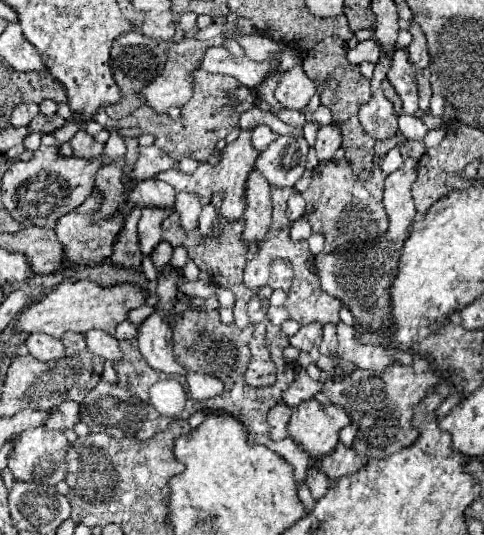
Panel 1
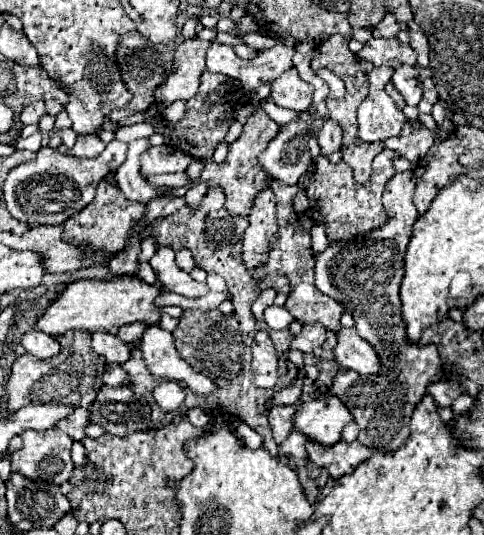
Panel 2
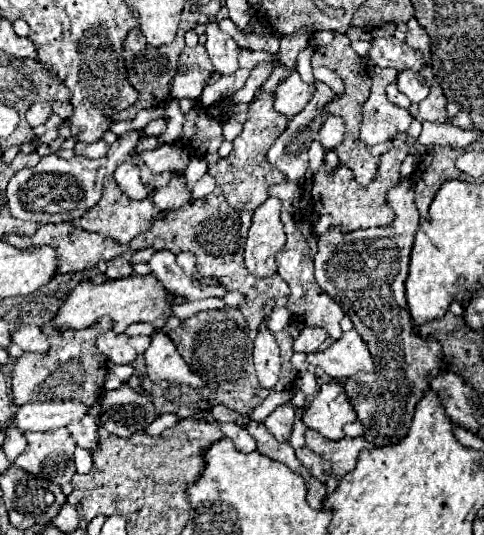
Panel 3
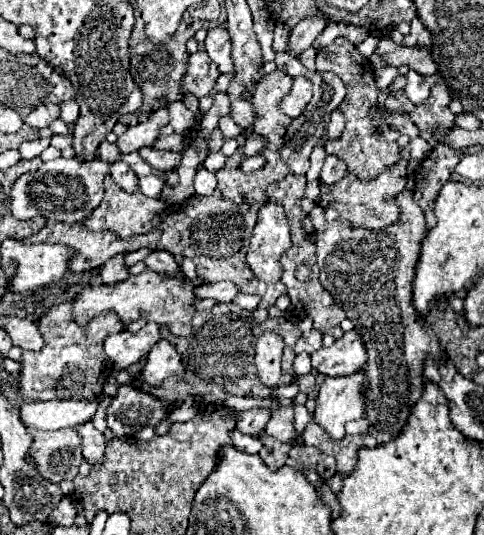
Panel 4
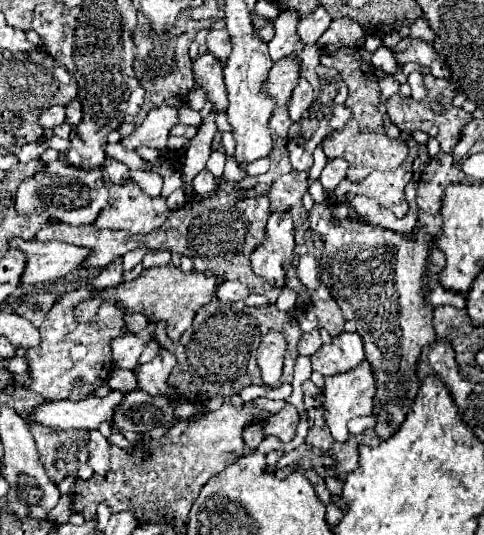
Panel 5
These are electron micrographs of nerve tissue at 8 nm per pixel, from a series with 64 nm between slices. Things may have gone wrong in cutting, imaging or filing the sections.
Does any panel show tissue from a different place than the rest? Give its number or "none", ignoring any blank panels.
none

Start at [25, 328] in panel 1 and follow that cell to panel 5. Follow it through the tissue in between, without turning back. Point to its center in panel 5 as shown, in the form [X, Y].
[168, 294]

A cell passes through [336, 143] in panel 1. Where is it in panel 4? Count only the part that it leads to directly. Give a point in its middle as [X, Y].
[336, 124]

